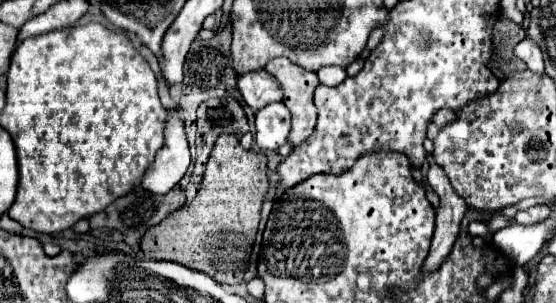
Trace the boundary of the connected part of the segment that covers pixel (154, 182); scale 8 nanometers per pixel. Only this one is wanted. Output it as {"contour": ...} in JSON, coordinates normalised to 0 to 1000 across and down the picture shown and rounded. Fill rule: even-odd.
{"contour":[[[302,360],[299,373],[295,479],[255,591],[255,617],[273,637],[302,637],[313,611],[320,611],[342,545],[342,498],[324,360]]]}

